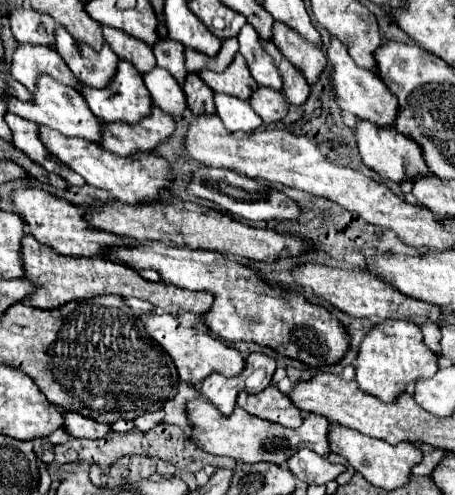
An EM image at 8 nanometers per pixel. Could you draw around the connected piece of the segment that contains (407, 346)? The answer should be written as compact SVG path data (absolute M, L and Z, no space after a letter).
M384 319L376 323L362 339L358 349L358 367L356 367L356 381L358 387L370 395L376 395L380 401L394 401L408 383L432 377L438 371L438 355L432 353L422 339L422 331L418 325L410 321L394 321Z

